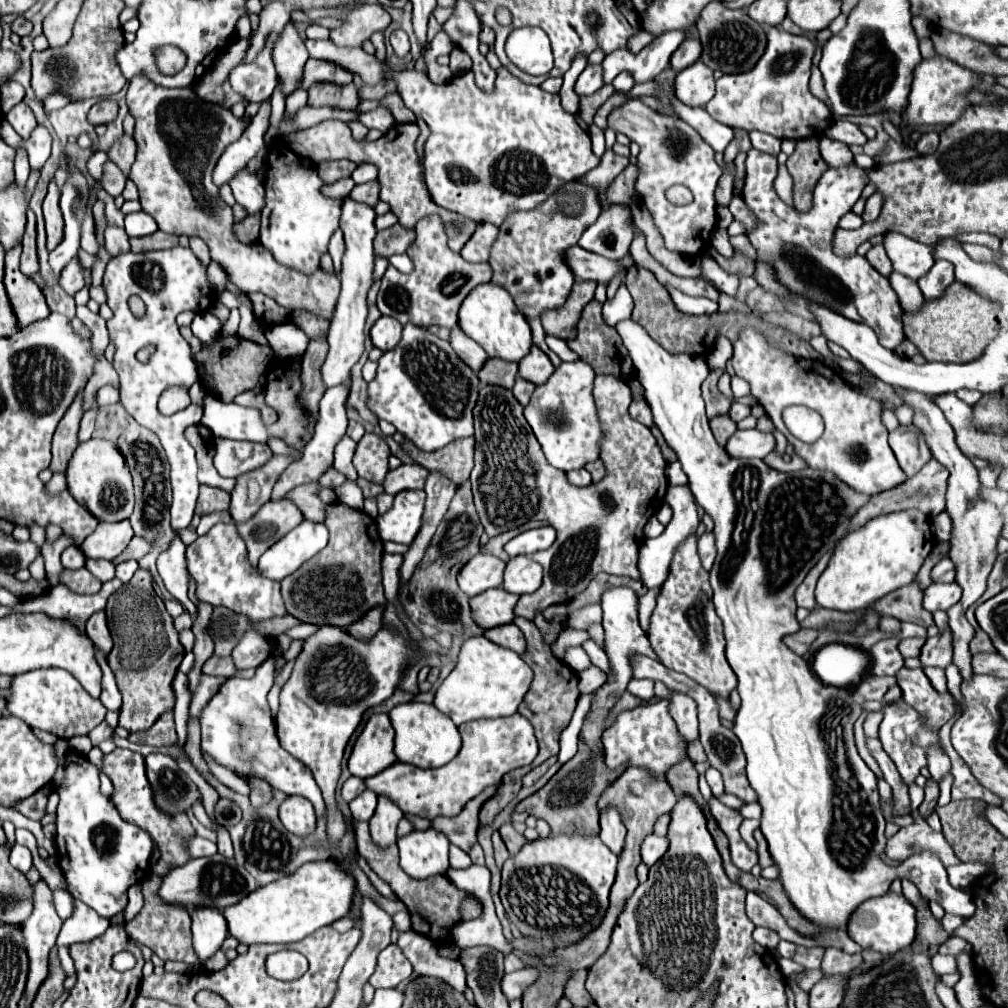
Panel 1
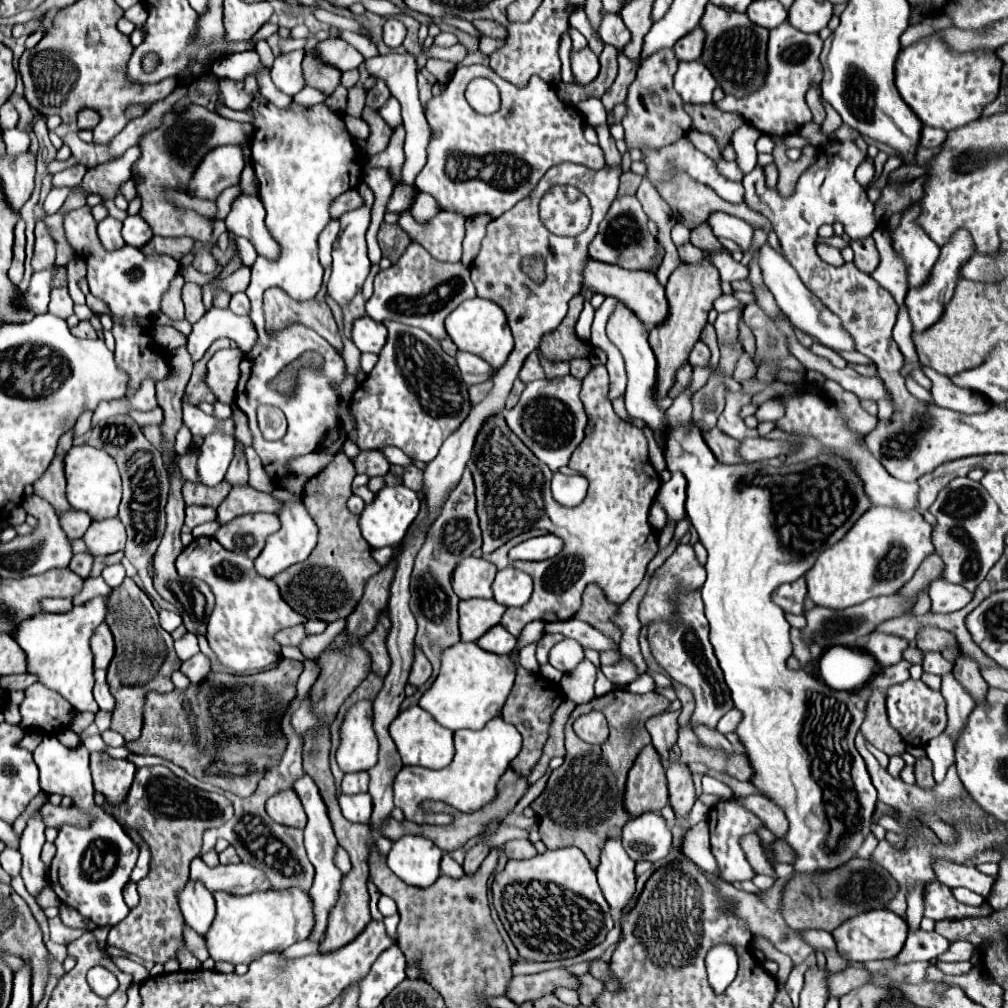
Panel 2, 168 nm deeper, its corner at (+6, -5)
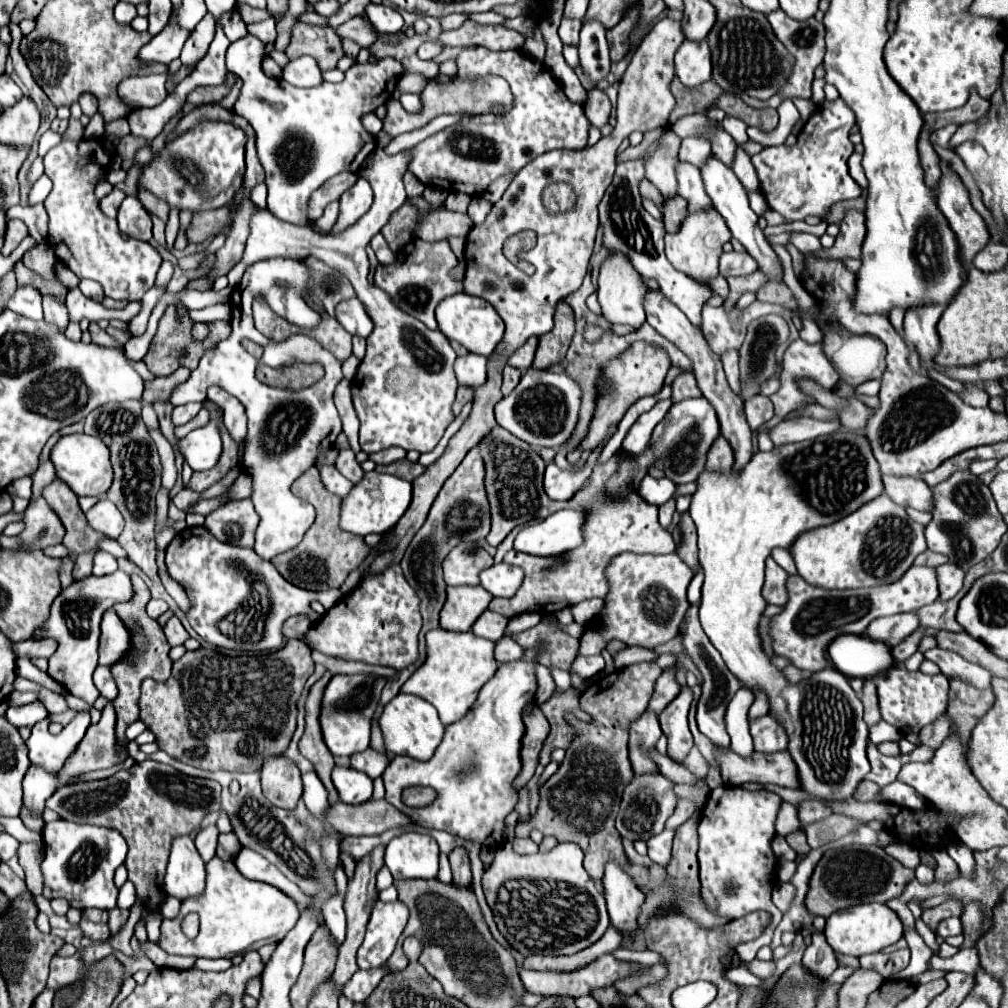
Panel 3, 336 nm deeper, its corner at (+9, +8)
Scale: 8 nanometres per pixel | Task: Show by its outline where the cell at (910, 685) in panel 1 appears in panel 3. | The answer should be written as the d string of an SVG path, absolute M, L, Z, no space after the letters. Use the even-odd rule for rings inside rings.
M893 665L885 673L875 677L877 693L879 693L879 707L883 721L895 725L903 735L919 733L925 725L935 723L941 715L947 713L949 703L949 679L939 675L925 675L921 671L907 671L901 665Z

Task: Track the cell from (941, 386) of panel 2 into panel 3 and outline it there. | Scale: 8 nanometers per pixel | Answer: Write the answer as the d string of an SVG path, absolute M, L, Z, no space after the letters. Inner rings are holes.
M963 383L963 387L965 387L965 389L959 393L959 397L961 397L967 405L973 405L973 407L987 407L987 403L989 403L987 391L979 389L979 387L973 385L973 383Z

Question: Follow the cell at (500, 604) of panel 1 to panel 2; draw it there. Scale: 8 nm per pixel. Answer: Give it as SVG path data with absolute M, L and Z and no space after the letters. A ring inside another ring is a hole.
M460 600L458 604L460 612L460 640L462 642L476 642L484 632L488 632L492 626L496 626L506 612L506 606L498 604L496 600Z

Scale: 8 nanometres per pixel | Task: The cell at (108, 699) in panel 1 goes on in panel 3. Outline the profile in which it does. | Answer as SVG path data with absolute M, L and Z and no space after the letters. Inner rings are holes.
M99 665L99 667L95 669L93 681L95 681L95 687L99 689L99 693L101 693L103 697L107 697L109 701L113 701L113 699L117 697L117 685L115 685L115 681L113 681L113 677L111 677L109 667Z

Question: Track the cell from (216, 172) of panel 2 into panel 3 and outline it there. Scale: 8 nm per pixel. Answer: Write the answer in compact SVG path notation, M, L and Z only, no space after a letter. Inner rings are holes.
M203 121L195 129L167 143L159 159L141 169L139 187L165 199L171 207L189 211L217 209L229 203L233 189L241 185L245 173L245 133L229 123Z

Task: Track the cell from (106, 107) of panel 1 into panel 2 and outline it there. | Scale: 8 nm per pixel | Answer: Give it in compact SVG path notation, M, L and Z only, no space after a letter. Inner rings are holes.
M84 108L80 110L78 114L78 128L80 130L94 130L100 122L100 114L96 110L90 110L90 108Z

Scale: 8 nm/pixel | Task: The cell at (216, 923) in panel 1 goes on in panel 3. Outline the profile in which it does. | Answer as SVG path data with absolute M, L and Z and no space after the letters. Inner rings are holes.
M177 837L165 875L165 891L181 901L199 897L205 891L205 861L197 853L191 837Z

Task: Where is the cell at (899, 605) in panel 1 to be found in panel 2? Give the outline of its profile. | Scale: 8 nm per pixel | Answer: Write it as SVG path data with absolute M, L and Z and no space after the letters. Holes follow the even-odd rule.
M924 628L918 632L918 648L922 652L944 652L948 646L956 646L956 640L950 632L938 628Z

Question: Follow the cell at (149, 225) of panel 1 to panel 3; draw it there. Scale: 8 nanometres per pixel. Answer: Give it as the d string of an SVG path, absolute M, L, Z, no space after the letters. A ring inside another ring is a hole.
M125 197L117 213L117 223L119 229L129 237L151 241L151 217L137 197Z

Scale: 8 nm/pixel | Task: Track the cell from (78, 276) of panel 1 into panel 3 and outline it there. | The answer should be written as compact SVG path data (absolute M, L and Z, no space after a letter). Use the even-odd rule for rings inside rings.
M45 295L43 297L43 311L45 311L45 319L49 323L55 323L59 329L65 329L69 323L69 311L67 305L55 297L55 295Z

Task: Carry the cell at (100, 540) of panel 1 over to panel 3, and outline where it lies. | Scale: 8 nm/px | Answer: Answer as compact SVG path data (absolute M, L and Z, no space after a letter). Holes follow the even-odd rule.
M99 499L87 513L87 523L99 531L105 533L109 539L117 539L123 529L123 517L119 509L109 499Z

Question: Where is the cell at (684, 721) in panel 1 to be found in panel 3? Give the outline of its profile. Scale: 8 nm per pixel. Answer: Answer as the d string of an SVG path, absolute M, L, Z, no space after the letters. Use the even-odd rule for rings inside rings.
M713 745L713 751L721 767L725 785L743 785L753 781L797 789L797 771L787 751L777 753L755 751L751 757L741 757L731 747L719 745Z

